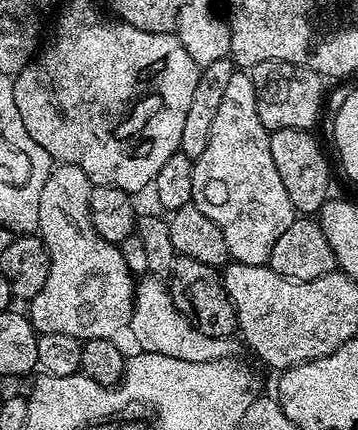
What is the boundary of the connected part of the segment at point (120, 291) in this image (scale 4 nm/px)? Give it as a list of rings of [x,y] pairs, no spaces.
[[[56,164],[52,168],[49,179],[45,179],[45,187],[41,187],[41,203],[39,204],[38,236],[43,238],[49,251],[49,279],[45,279],[45,287],[37,291],[35,298],[29,303],[31,326],[36,333],[60,333],[73,335],[78,341],[102,337],[114,338],[128,328],[131,323],[131,312],[135,310],[136,278],[129,271],[125,259],[121,255],[118,244],[101,239],[93,227],[91,218],[91,190],[93,186],[85,171],[76,165]]]

